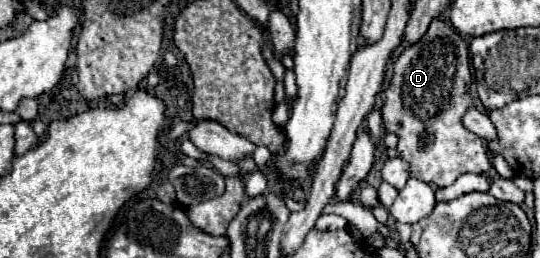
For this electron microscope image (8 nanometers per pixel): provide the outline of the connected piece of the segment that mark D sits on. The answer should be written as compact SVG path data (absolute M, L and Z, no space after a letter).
M435 19L427 33L415 45L407 47L393 65L393 79L385 91L385 105L381 107L385 129L399 137L397 153L411 163L411 175L425 183L435 183L437 187L447 187L455 183L465 173L485 173L491 167L485 139L477 137L463 125L465 111L473 105L467 83L471 83L469 69L469 45L463 37L447 23Z

